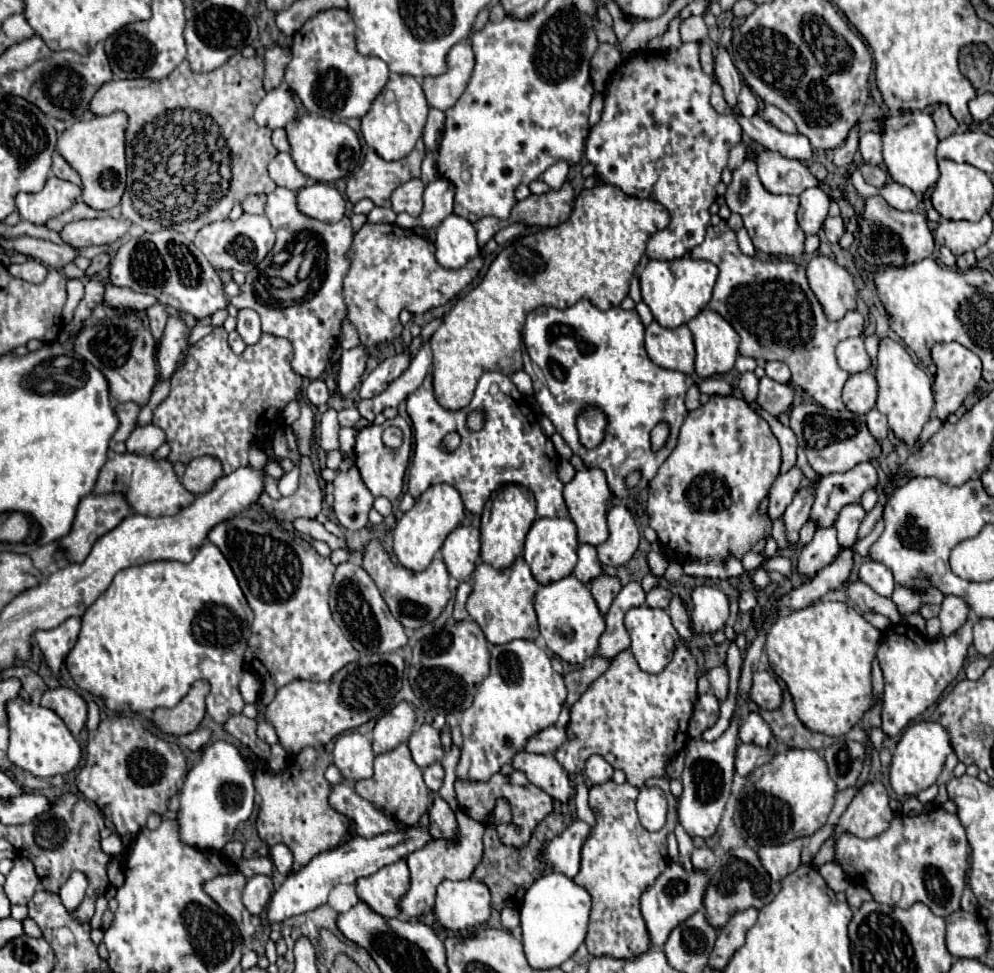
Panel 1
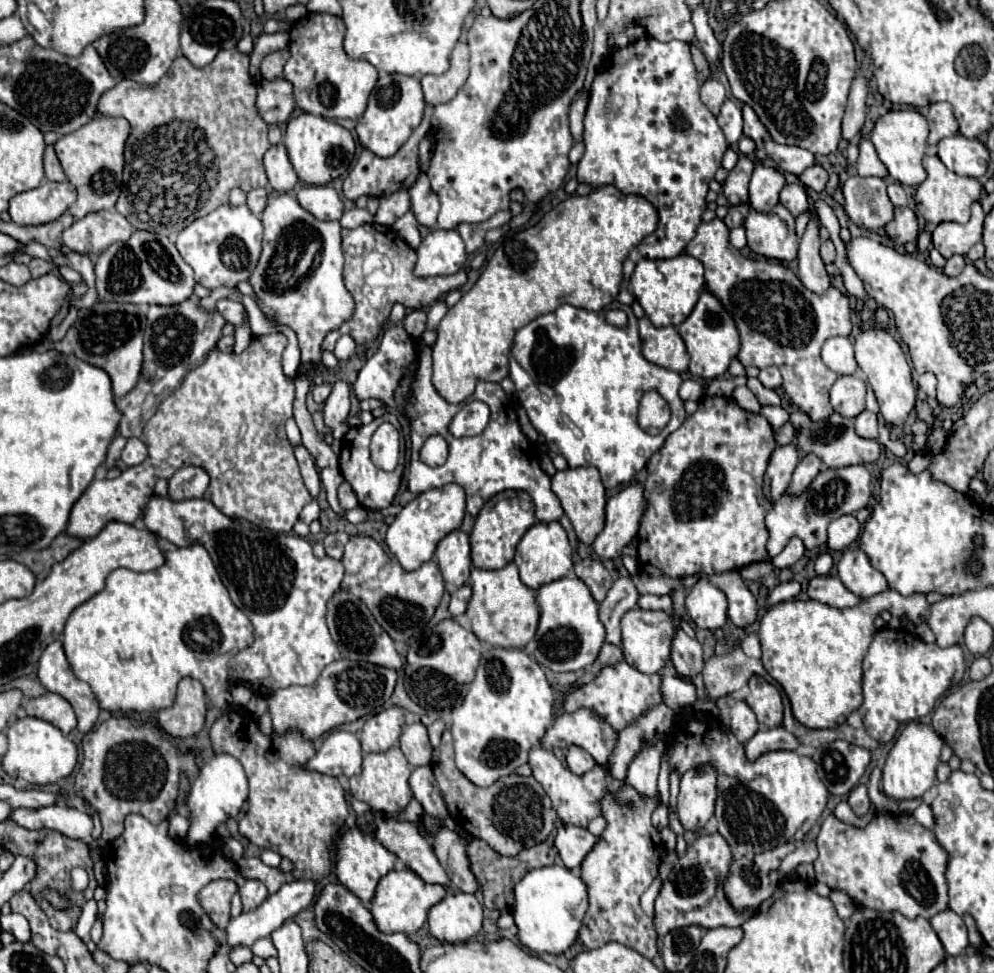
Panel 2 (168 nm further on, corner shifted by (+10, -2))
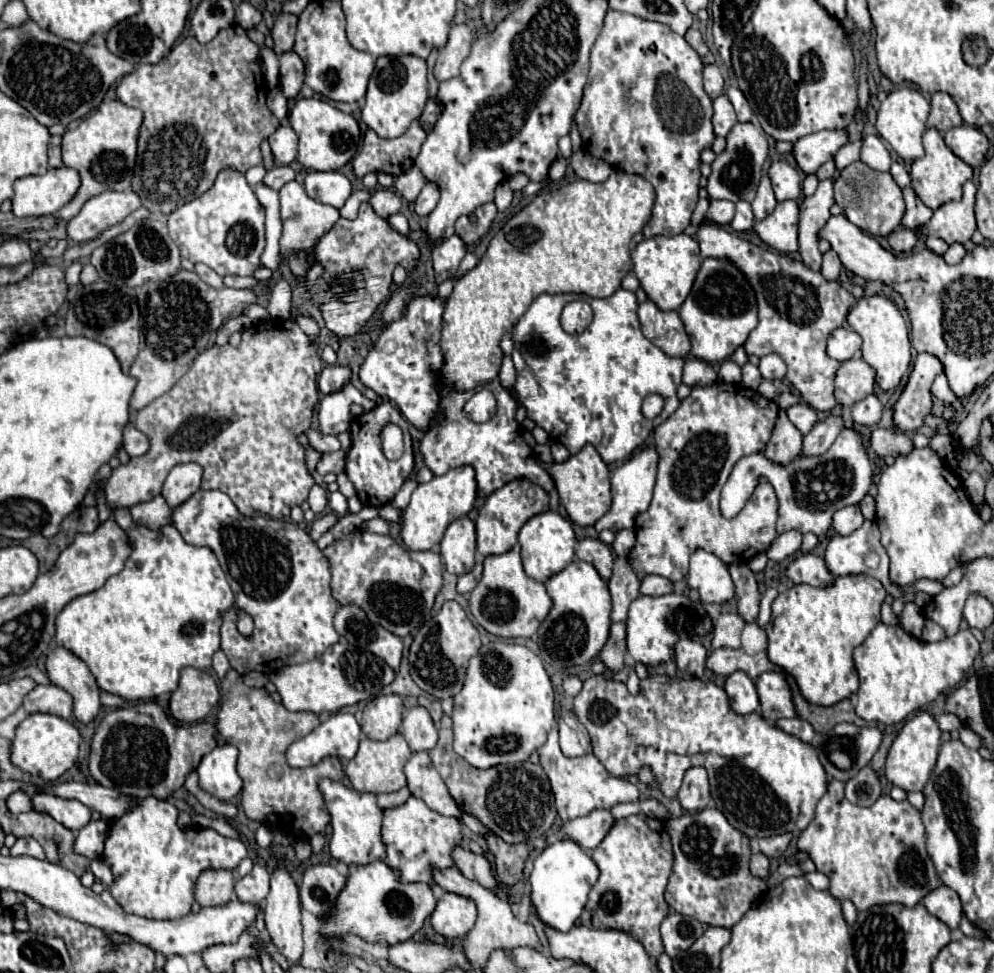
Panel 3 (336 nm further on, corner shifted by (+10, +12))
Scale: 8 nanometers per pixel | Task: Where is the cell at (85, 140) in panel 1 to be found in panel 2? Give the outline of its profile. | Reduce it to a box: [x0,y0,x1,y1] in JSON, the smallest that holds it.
[56,117,130,219]

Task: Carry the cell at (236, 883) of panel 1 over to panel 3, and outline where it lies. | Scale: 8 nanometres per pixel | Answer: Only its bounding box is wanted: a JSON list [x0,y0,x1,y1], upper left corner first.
[196,869,234,907]

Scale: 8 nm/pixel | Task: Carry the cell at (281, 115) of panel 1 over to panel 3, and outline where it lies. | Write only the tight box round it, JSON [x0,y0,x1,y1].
[280,53,304,99]

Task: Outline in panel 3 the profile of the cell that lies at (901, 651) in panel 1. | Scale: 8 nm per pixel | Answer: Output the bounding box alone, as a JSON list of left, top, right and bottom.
[854,623,978,725]

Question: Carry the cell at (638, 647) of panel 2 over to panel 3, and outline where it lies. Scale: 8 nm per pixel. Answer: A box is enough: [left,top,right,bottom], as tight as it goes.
[626,593,714,667]

